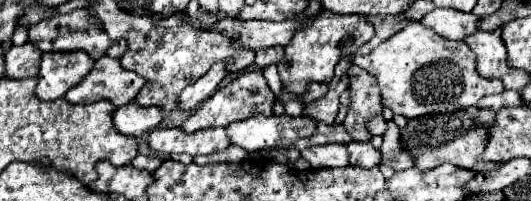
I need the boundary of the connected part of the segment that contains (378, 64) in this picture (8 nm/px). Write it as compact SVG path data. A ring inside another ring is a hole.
M408 22L406 28L384 40L368 56L354 56L352 64L376 76L384 106L406 118L472 106L480 98L504 90L500 80L478 76L476 58L466 42L442 38L420 22Z

